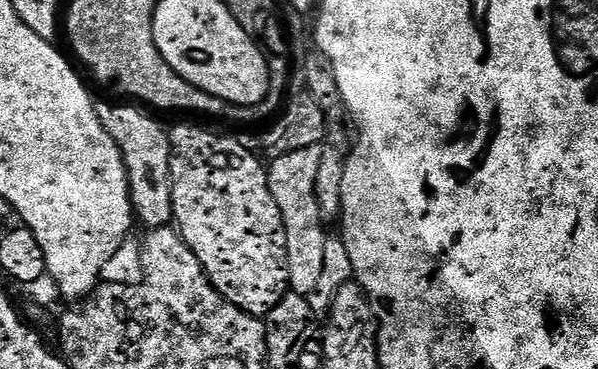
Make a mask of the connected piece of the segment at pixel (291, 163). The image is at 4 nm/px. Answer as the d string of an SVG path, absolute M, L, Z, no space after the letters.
M323 146L297 148L297 152L289 152L280 158L270 159L269 165L266 167L269 192L273 196L273 200L277 200L277 208L283 217L283 227L287 237L287 281L294 293L304 296L314 295L314 290L323 282L323 269L327 266L328 227L323 221L321 208L317 204L317 172L321 169L323 152Z

